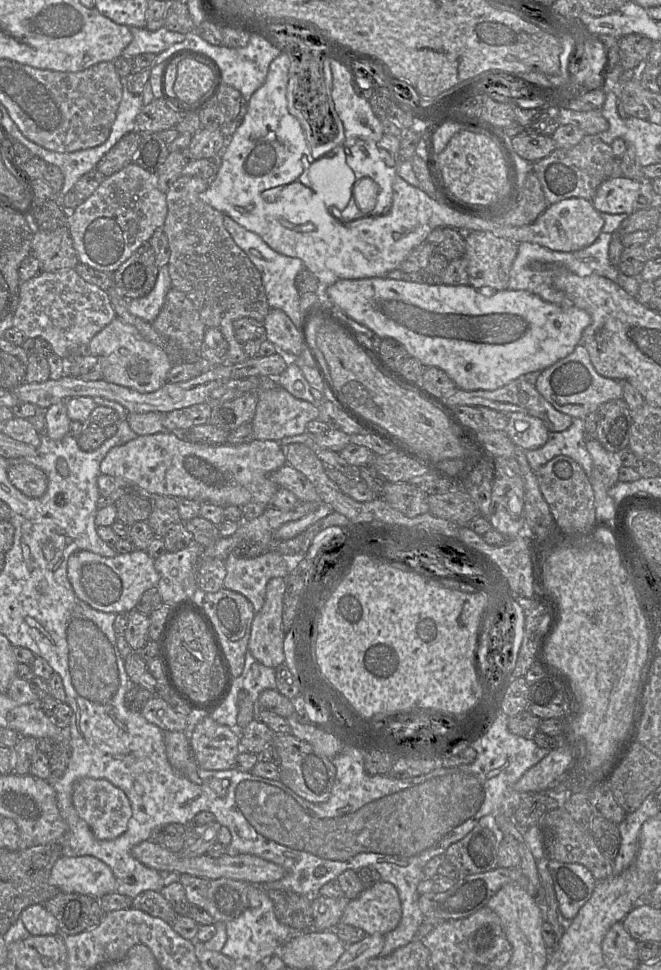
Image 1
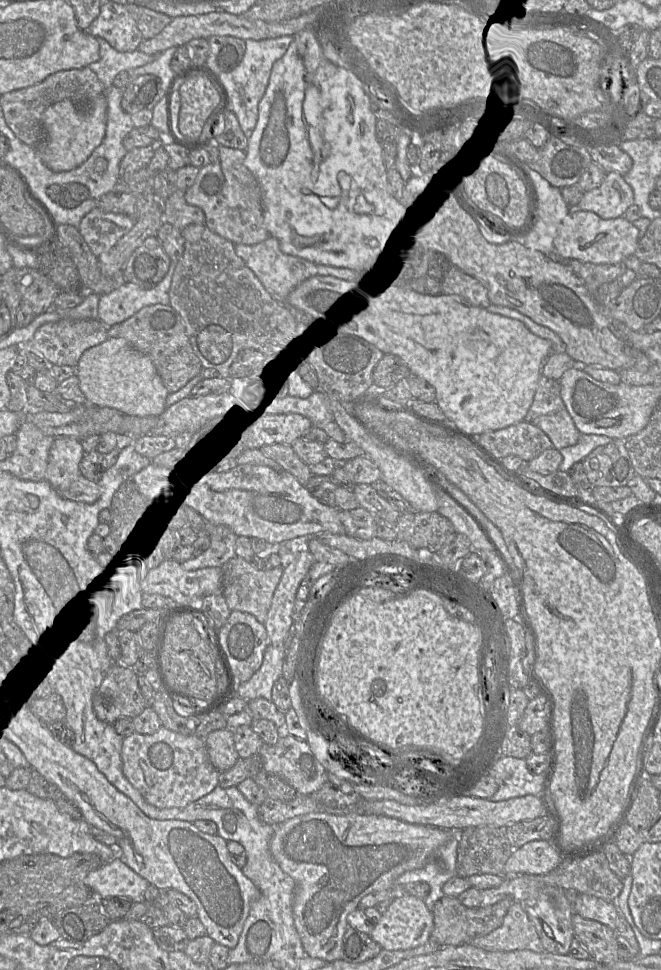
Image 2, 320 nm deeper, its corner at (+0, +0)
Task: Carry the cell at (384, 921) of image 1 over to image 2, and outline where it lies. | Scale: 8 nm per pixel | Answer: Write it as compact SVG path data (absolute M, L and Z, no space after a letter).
M396 892L369 936L384 950L406 950L426 943L433 926L432 911L423 900L407 892Z

